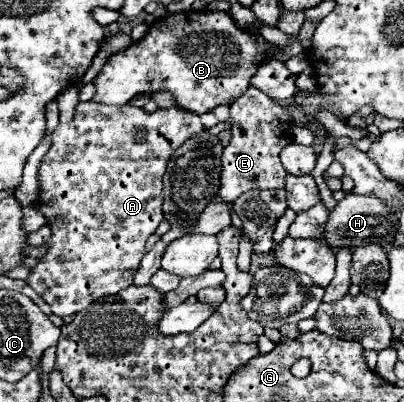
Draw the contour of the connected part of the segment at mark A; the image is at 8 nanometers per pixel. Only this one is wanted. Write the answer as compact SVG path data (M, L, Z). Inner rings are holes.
M94 100L78 102L70 128L54 130L52 146L40 164L40 196L36 202L52 228L52 238L48 242L50 250L40 264L32 268L26 282L50 304L56 316L72 316L84 310L92 300L118 294L132 286L134 274L146 252L146 238L152 236L164 220L162 176L166 172L166 162L176 146L200 130L204 130L200 116L180 106L146 114L142 108L130 104L104 106Z

